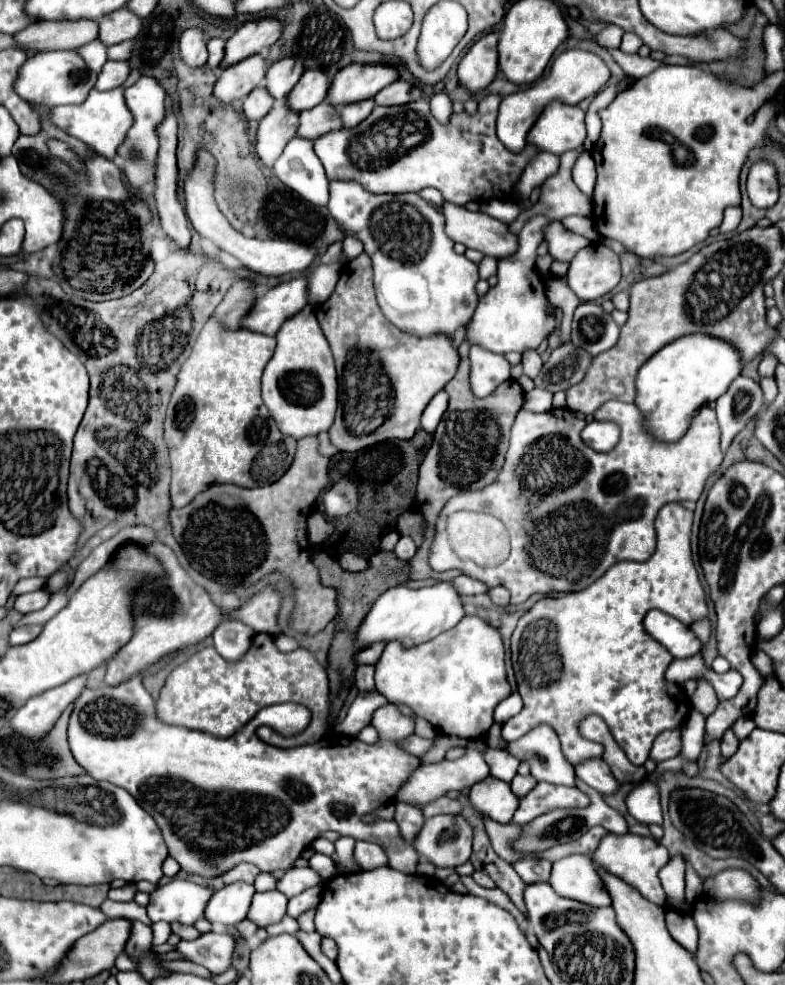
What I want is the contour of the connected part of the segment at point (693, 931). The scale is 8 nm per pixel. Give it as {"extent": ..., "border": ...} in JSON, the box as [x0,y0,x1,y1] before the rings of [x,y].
{"extent":[666,911,698,955],"border":[[[666,911],[666,927],[668,927],[670,935],[682,947],[686,947],[692,955],[696,953],[696,947],[698,947],[698,929],[696,929],[694,919],[690,919],[690,915],[680,913],[680,911]]]}

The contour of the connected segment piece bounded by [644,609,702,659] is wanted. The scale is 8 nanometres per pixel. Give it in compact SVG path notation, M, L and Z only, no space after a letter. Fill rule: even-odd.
M656 609L648 613L644 625L646 631L674 655L674 659L694 657L702 647L698 637L686 625Z

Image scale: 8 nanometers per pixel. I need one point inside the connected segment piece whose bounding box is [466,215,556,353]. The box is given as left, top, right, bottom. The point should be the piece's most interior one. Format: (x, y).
(515, 315)

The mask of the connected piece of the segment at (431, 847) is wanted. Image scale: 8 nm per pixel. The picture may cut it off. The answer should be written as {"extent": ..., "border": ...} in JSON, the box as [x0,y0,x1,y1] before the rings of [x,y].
{"extent":[414,815,472,867],"border":[[[436,815],[426,819],[414,847],[436,867],[458,867],[470,859],[472,825],[462,815]]]}

